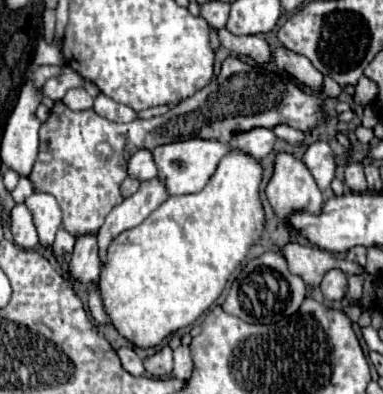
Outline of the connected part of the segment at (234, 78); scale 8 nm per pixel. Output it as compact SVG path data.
M227 57L215 83L209 83L193 97L173 105L165 115L153 119L113 123L99 117L93 109L71 111L57 101L39 131L41 145L31 171L31 181L35 191L51 193L57 199L63 211L63 227L67 231L73 231L75 237L97 233L109 211L123 201L119 185L127 177L129 157L137 149L155 149L191 137L225 139L235 131L249 131L253 127L273 129L279 123L311 131L321 127L325 117L325 105L319 95L305 93L293 79L259 65L249 65L239 57Z

